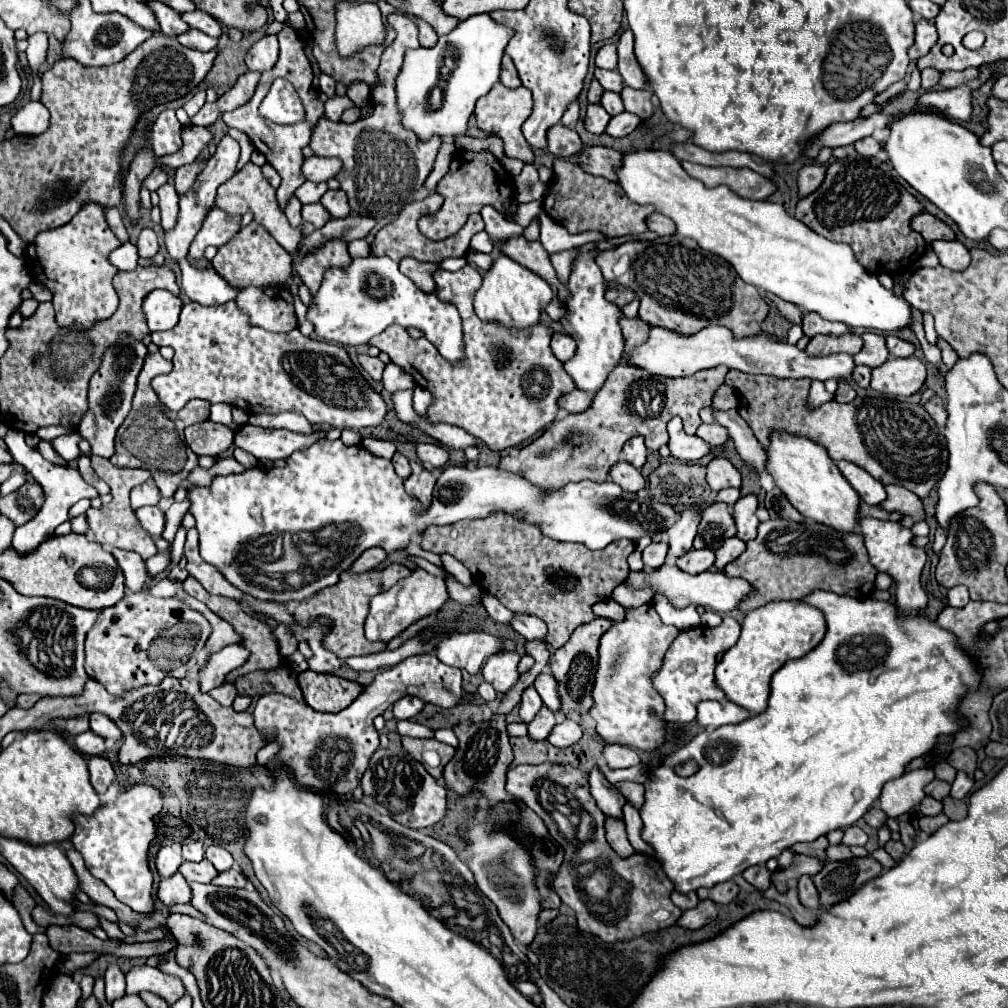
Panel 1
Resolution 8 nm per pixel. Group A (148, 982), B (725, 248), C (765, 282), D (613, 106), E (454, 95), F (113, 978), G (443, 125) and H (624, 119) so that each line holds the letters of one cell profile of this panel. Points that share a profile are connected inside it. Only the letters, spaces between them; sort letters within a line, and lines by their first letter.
A
B C
D
E G
F
H

